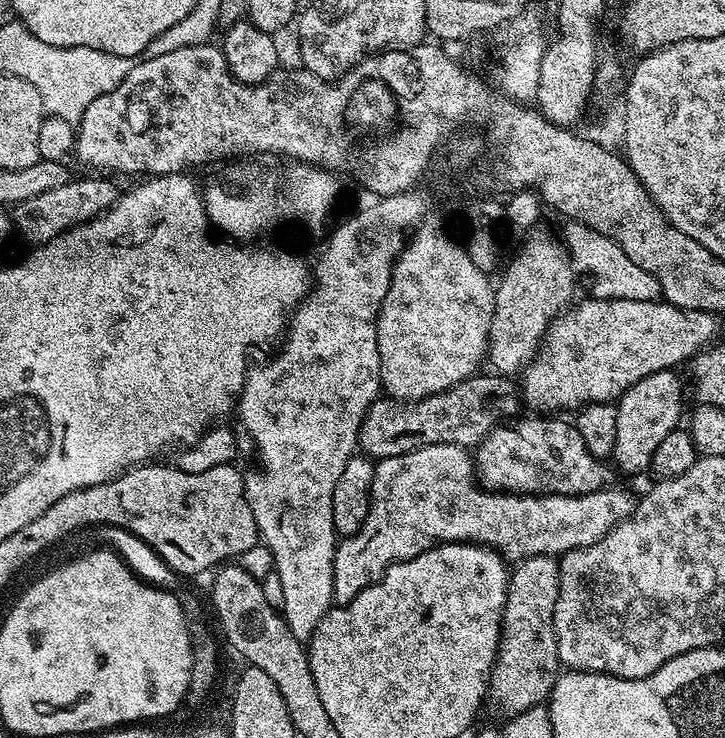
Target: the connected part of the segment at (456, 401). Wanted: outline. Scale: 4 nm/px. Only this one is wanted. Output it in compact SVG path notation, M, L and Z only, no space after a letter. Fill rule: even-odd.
M500 374L484 375L474 375L454 388L448 388L445 392L439 392L433 396L428 396L424 400L415 402L377 398L368 407L368 413L364 416L364 421L360 423L359 451L373 461L378 461L394 458L398 454L406 454L410 450L421 448L427 444L459 444L465 450L471 449L479 444L493 428L497 427L501 422L507 421L504 420L507 416L514 415L519 408L522 408L522 400L518 395L517 385L508 381L511 379Z

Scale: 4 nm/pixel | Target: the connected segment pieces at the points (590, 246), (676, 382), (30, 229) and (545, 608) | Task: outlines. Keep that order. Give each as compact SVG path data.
M569 223L568 240L566 248L570 253L572 267L577 273L585 272L592 279L593 297L601 300L655 300L658 296L656 280L648 272L642 271L618 245L593 228L587 228L584 224Z
M675 371L655 372L646 378L642 378L642 382L634 382L634 386L630 386L630 390L626 390L616 404L616 417L618 418L618 438L614 442L614 450L612 456L616 460L615 467L621 468L624 472L640 472L649 467L654 458L654 450L668 434L678 428L681 423L680 411L684 408L684 392L686 396L686 388L680 385L680 380L676 377Z
M73 178L66 186L58 186L54 190L46 190L44 194L34 194L34 198L26 198L21 202L21 204L15 205L11 209L10 215L12 218L12 223L14 225L15 231L18 233L21 232L22 235L25 236L26 239L29 240L29 245L32 246L39 246L41 244L49 244L51 240L54 238L58 238L64 232L69 232L71 228L78 227L79 224L86 224L88 221L92 220L96 216L100 216L102 213L108 211L109 208L112 207L113 204L116 203L118 199L118 191L116 192L116 188L114 185L111 184L108 180L80 180L80 178Z
M531 556L528 560L519 561L507 577L506 589L508 597L504 617L498 626L496 660L491 666L486 700L489 705L492 703L498 715L511 718L531 708L541 707L551 697L552 685L556 683L562 668L554 630L554 610L560 593L559 559L554 556Z

